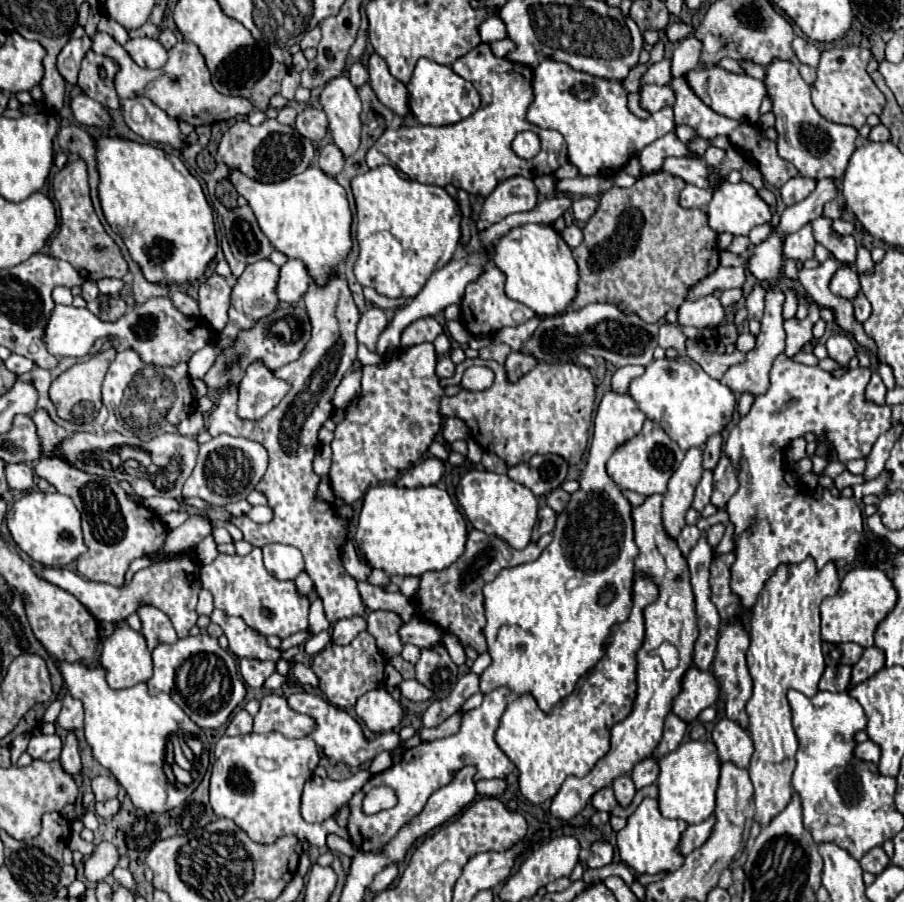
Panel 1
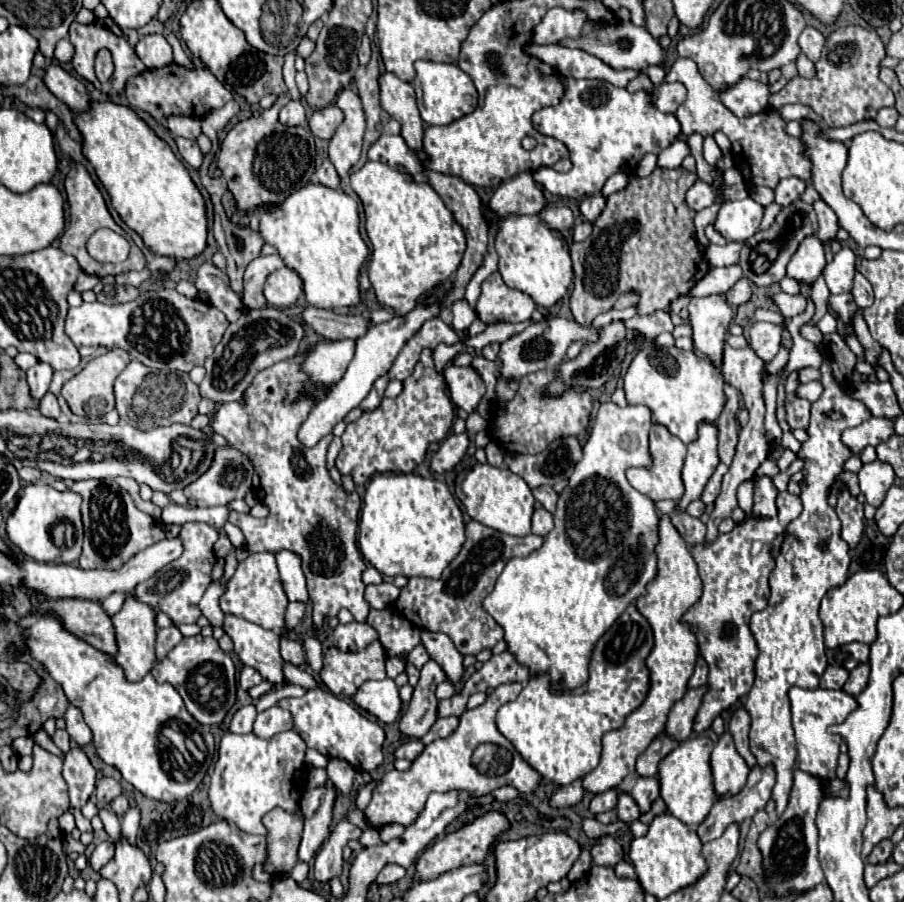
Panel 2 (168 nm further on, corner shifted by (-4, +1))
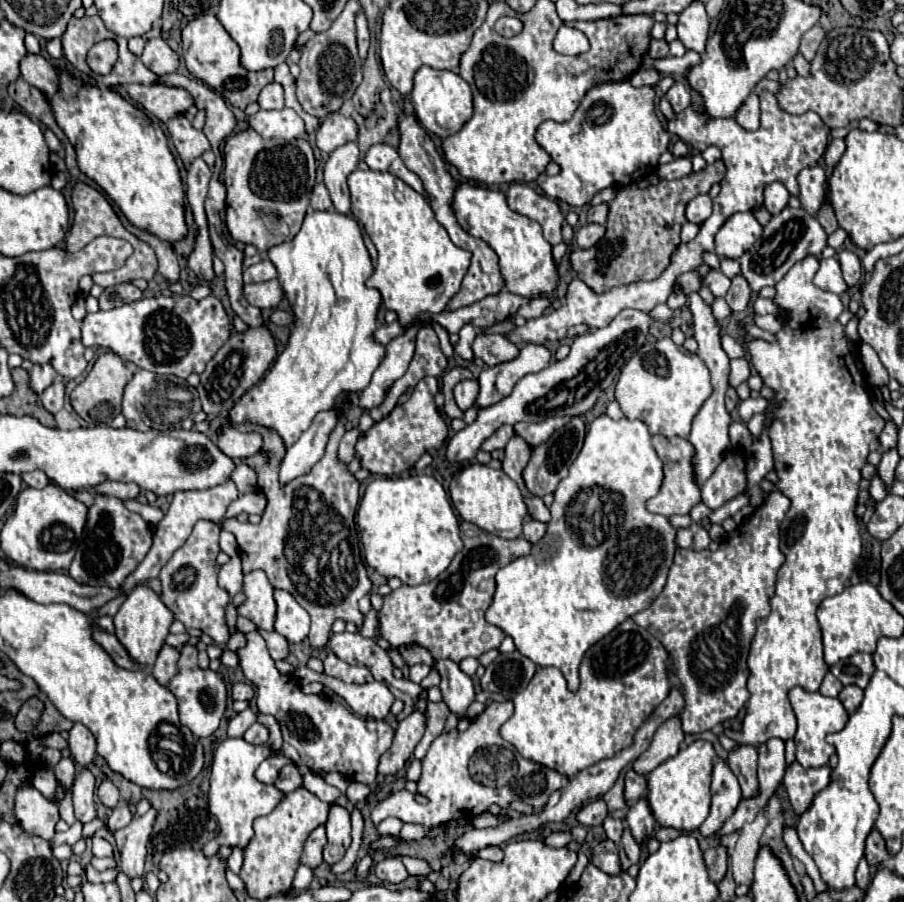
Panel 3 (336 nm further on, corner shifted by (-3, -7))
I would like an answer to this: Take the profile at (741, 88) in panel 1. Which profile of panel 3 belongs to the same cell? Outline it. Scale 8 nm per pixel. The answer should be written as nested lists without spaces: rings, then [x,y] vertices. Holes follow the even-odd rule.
[[[751,93],[747,97],[747,101],[739,107],[735,121],[747,131],[753,131],[759,127],[759,97],[757,97],[757,93]]]

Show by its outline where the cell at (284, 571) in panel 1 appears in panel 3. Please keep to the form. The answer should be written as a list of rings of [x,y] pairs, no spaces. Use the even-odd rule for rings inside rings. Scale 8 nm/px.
[[[275,591],[277,615],[273,629],[283,635],[289,643],[301,643],[309,635],[309,615],[307,611],[287,593]]]

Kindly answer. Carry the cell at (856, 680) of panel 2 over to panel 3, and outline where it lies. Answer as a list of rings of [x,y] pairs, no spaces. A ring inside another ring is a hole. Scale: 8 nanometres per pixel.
[[[847,685],[841,693],[839,693],[839,701],[843,703],[845,711],[849,715],[853,715],[857,711],[857,707],[861,705],[863,701],[863,689],[859,689],[857,685]]]

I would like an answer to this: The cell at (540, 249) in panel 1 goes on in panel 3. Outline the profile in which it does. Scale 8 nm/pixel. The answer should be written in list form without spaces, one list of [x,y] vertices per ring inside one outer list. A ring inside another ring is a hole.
[[[457,183],[451,209],[455,217],[465,217],[467,231],[473,237],[483,239],[499,257],[501,275],[505,279],[505,285],[511,293],[523,295],[523,297],[539,297],[543,293],[551,293],[557,287],[559,273],[551,259],[551,245],[541,233],[541,225],[529,217],[523,217],[509,209],[505,193],[491,191],[481,185],[469,185],[469,183]]]

